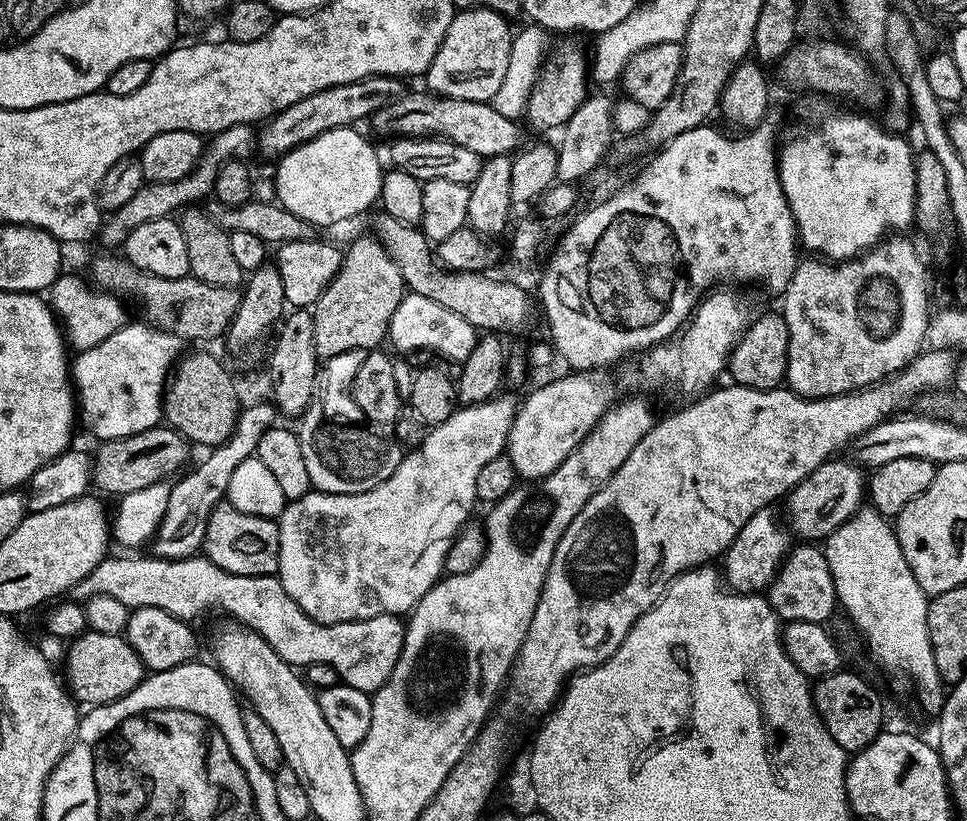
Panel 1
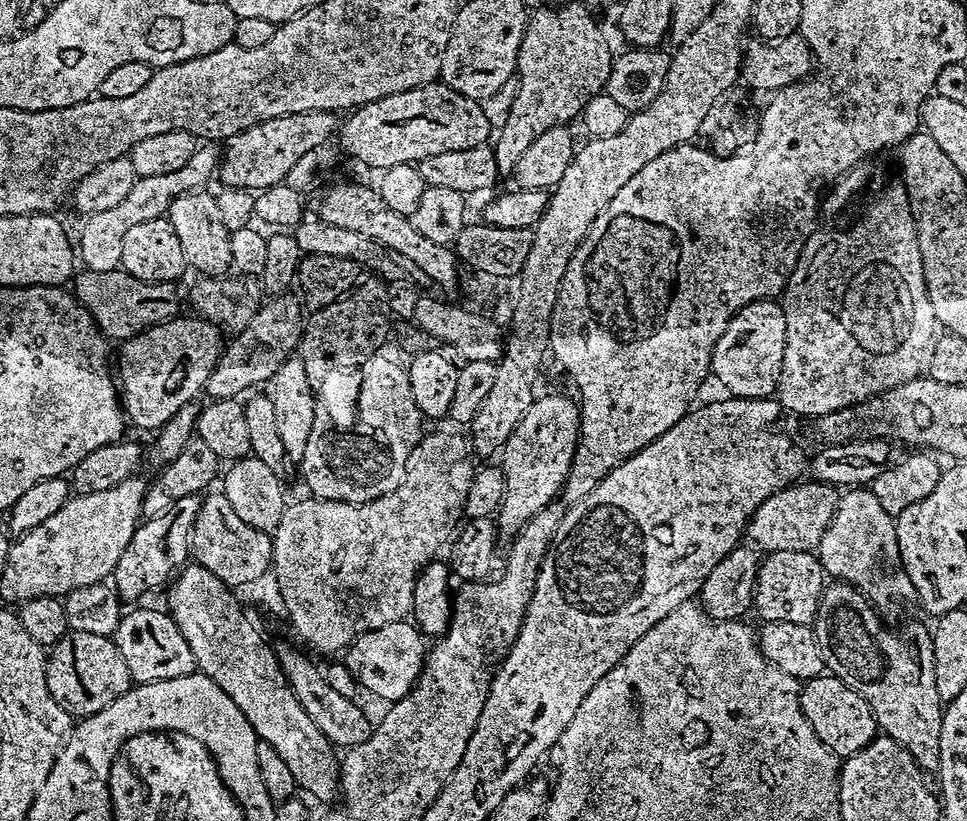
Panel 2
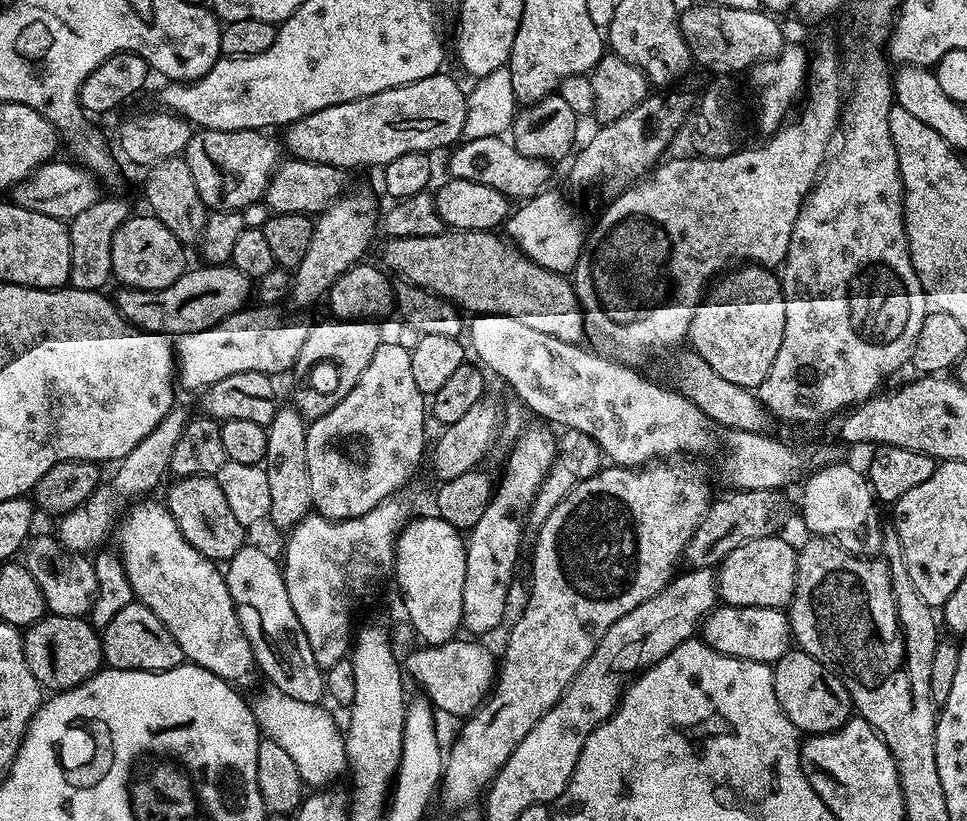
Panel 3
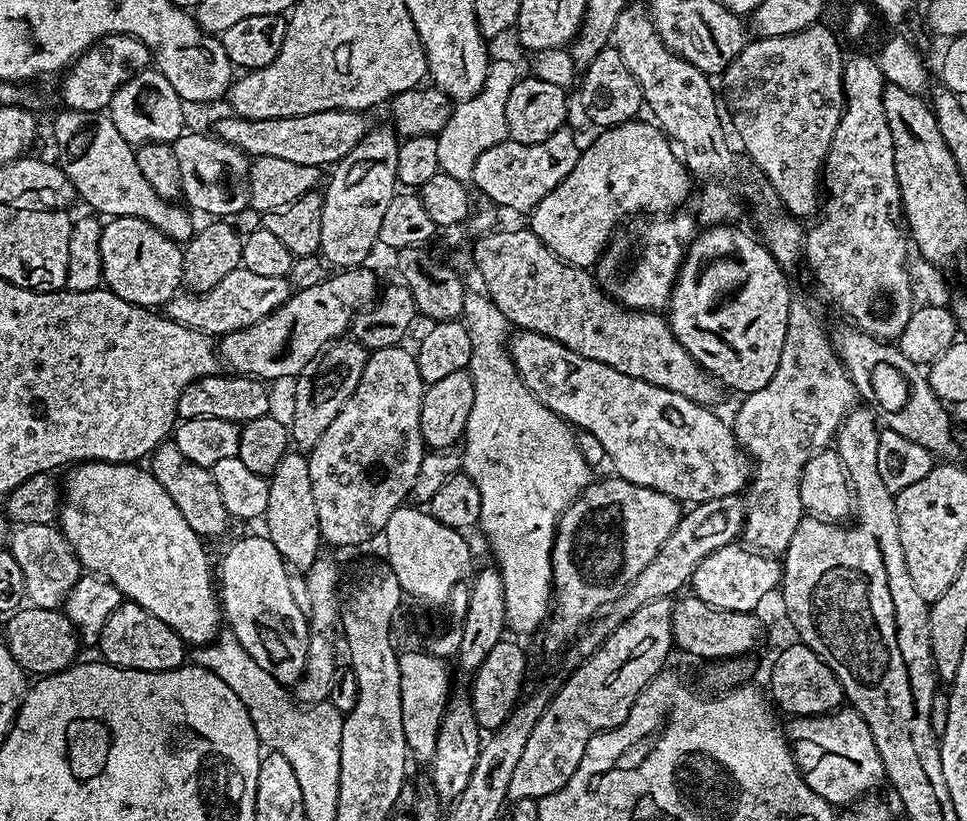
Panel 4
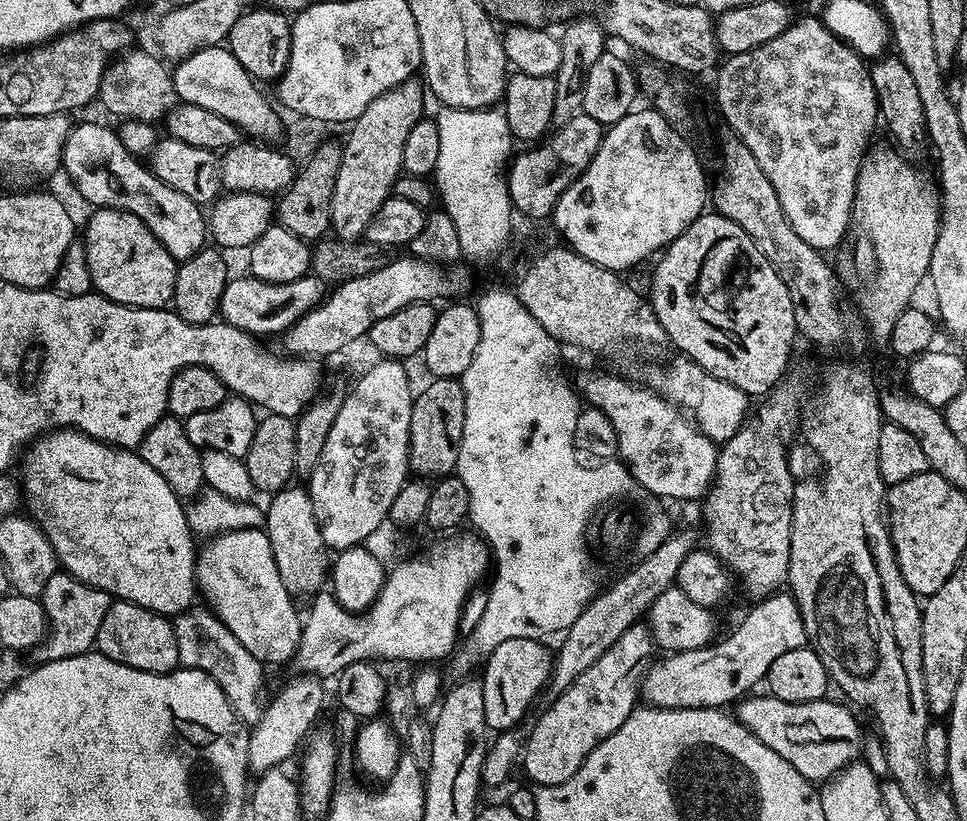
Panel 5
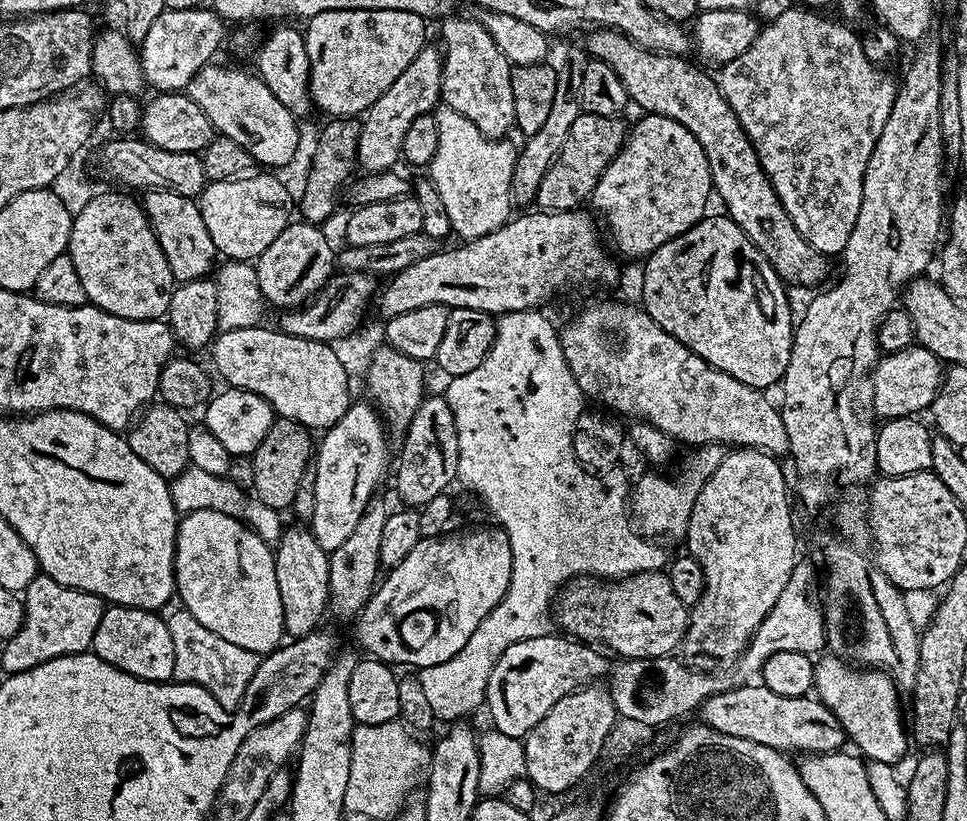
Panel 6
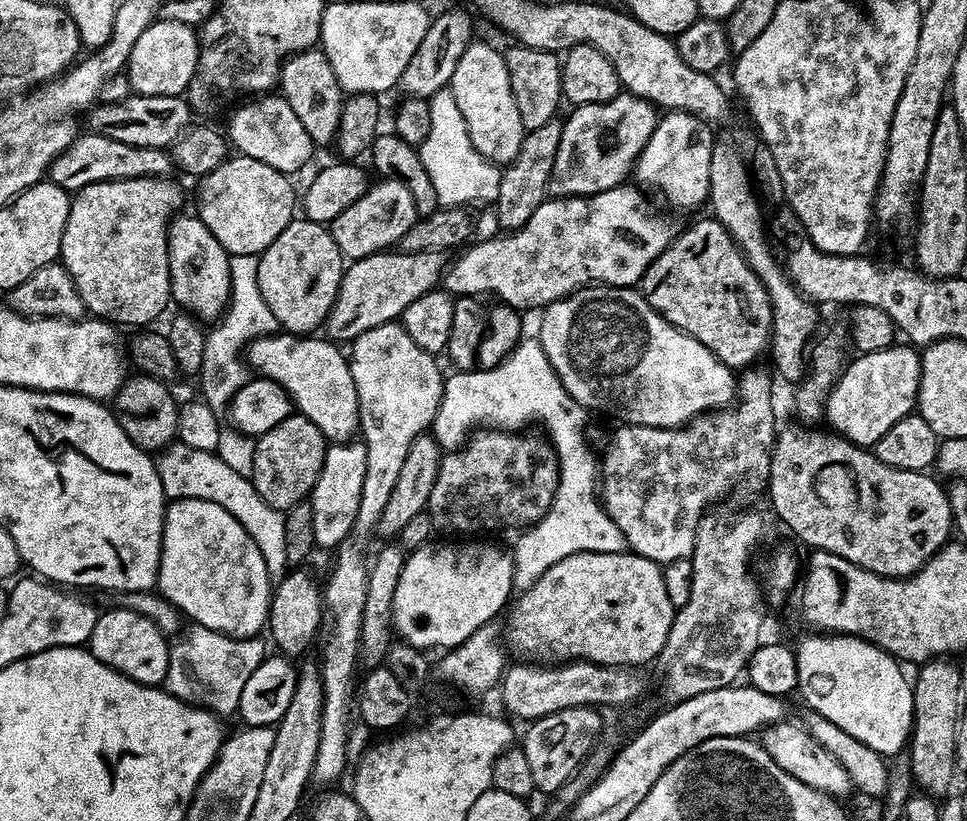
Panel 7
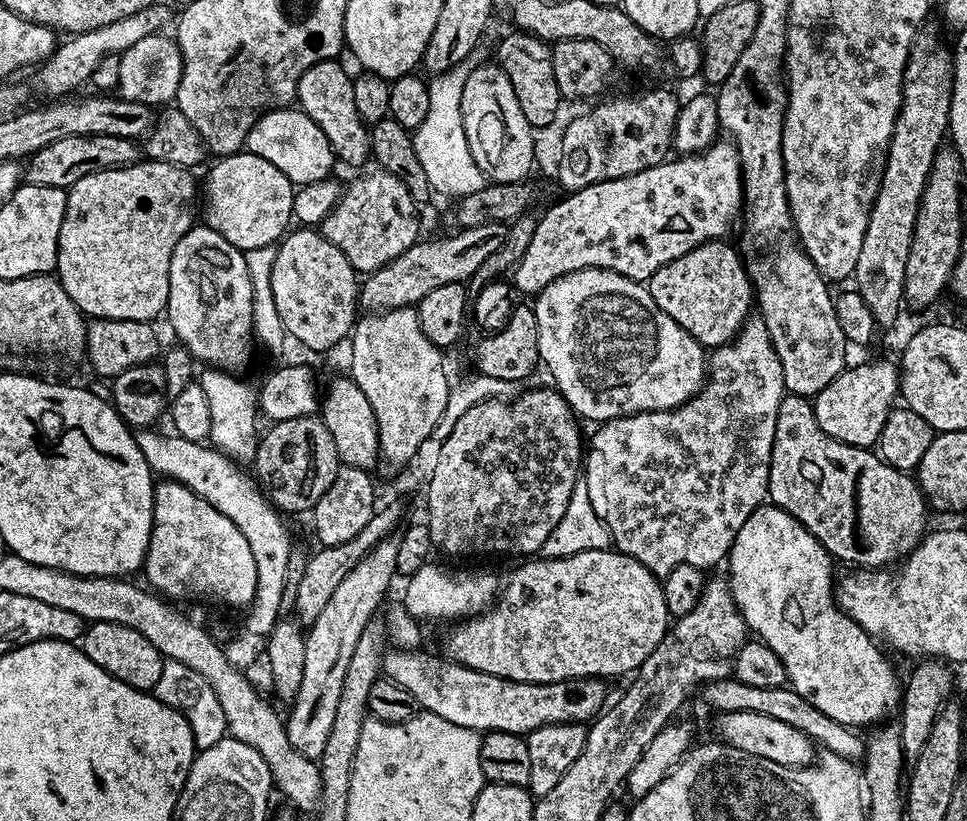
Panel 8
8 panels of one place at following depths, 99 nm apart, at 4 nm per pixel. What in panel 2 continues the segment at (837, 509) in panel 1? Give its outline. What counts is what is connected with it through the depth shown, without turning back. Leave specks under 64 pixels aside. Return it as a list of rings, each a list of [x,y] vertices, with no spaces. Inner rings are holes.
[[[809,479],[808,484],[804,483],[793,482],[787,488],[770,494],[770,498],[766,498],[758,510],[754,510],[746,525],[746,536],[753,540],[749,541],[761,553],[778,550],[812,552],[819,549],[822,534],[836,513],[838,492],[833,485],[821,484],[819,480]]]

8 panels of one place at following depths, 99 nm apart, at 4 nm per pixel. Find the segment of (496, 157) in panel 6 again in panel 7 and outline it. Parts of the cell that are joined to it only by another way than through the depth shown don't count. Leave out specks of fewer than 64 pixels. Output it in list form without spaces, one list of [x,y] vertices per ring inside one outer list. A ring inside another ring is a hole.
[[[451,87],[434,93],[428,100],[428,105],[430,134],[426,134],[426,142],[419,144],[418,151],[422,166],[426,166],[426,174],[430,174],[434,194],[438,194],[438,202],[445,208],[462,208],[473,206],[472,204],[491,205],[498,198],[501,169],[478,154],[478,150],[474,150],[474,142],[470,142],[462,110],[458,110],[458,102],[454,102]]]

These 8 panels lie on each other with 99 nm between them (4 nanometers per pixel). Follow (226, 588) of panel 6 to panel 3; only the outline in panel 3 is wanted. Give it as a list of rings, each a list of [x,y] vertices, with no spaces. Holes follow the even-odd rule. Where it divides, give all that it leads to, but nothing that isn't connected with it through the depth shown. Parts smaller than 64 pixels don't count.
[[[245,546],[227,561],[226,579],[238,622],[252,647],[256,668],[264,671],[267,683],[301,702],[321,703],[326,696],[324,672],[314,662],[310,642],[306,642],[306,630],[302,630],[302,622],[298,622],[298,614],[290,606],[281,565],[277,561],[275,564],[262,549]]]

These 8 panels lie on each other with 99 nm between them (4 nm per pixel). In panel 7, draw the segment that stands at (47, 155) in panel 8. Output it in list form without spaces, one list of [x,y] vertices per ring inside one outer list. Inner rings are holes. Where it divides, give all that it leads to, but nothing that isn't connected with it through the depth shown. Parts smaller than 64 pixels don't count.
[[[88,130],[85,133],[85,136],[84,133],[77,135],[76,140],[70,142],[70,146],[66,146],[66,150],[62,150],[62,154],[58,154],[58,158],[54,158],[54,162],[48,167],[47,179],[62,186],[70,194],[75,194],[94,182],[147,176],[167,177],[171,173],[168,171],[173,171],[172,157],[163,148],[130,146],[100,132]]]

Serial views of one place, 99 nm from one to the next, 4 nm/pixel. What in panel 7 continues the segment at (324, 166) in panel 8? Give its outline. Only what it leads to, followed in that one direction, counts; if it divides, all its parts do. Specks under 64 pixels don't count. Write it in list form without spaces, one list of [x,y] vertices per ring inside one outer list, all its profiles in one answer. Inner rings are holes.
[[[264,94],[259,98],[249,99],[240,106],[241,108],[229,118],[228,128],[226,127],[227,139],[239,155],[258,159],[259,162],[287,174],[294,174],[311,158],[314,145],[310,134],[306,134],[302,122],[298,122],[294,110],[290,110],[283,96]]]

